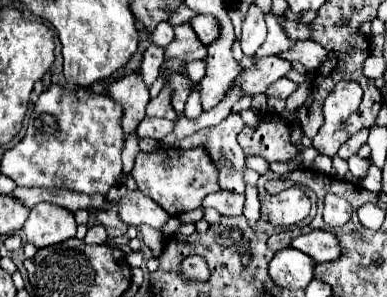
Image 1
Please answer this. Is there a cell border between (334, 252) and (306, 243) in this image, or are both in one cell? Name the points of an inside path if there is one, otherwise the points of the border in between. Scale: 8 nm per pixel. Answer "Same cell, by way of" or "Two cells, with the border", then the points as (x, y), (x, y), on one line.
Same cell, by way of (320, 254)

